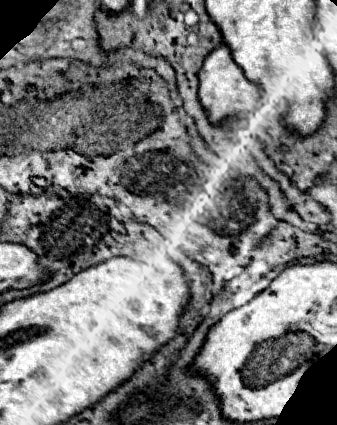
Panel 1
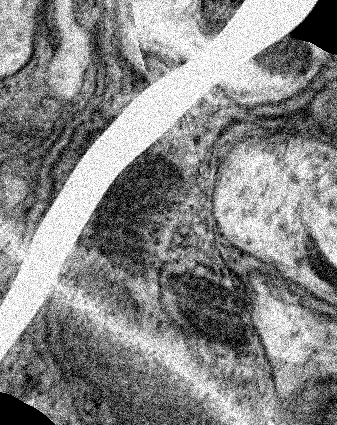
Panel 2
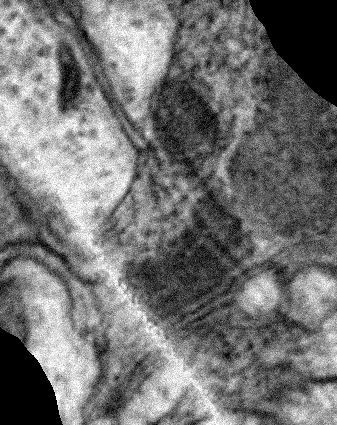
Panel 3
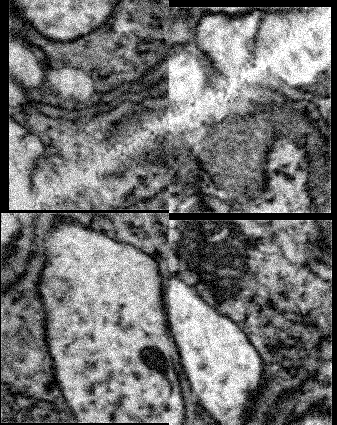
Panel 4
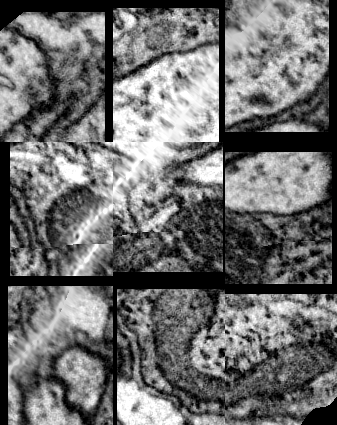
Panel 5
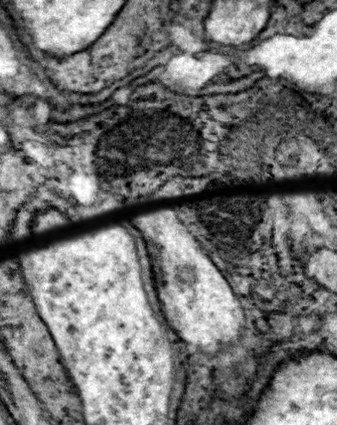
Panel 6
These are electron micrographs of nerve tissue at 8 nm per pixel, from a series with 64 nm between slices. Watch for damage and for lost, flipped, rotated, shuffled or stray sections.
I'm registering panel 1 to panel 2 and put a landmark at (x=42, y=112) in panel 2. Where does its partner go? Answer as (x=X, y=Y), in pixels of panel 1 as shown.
(x=305, y=161)

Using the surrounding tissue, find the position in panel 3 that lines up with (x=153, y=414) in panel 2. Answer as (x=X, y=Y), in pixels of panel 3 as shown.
(x=286, y=103)

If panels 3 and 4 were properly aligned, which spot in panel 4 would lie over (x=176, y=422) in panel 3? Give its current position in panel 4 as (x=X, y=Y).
(x=63, y=54)

